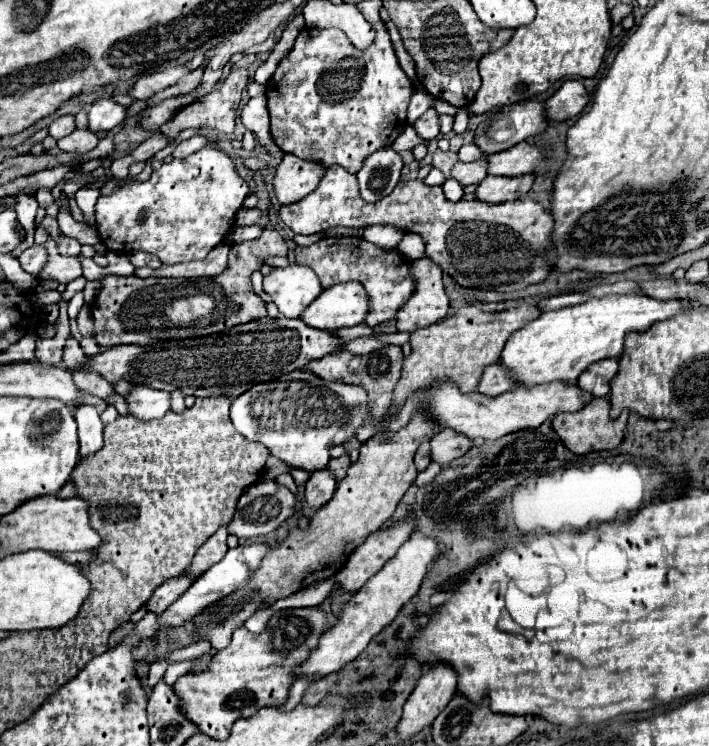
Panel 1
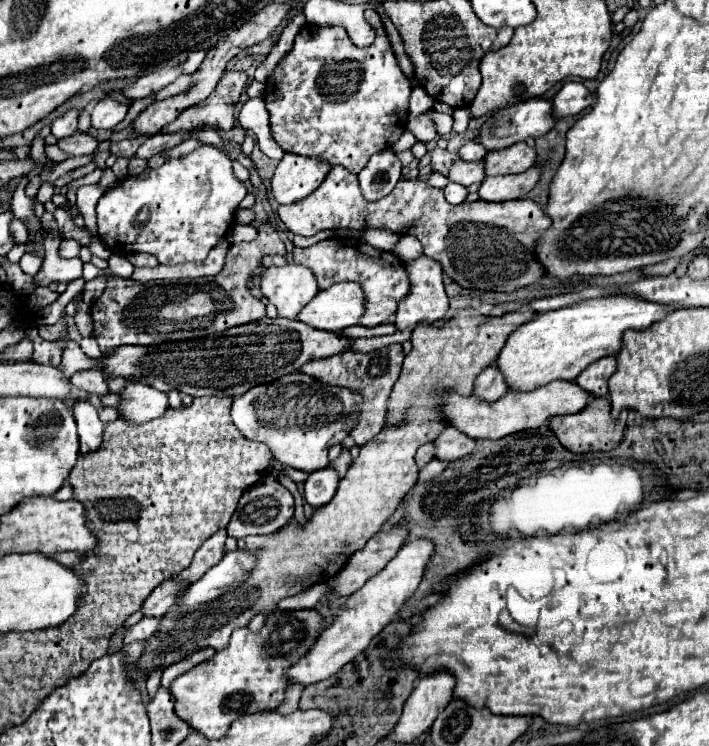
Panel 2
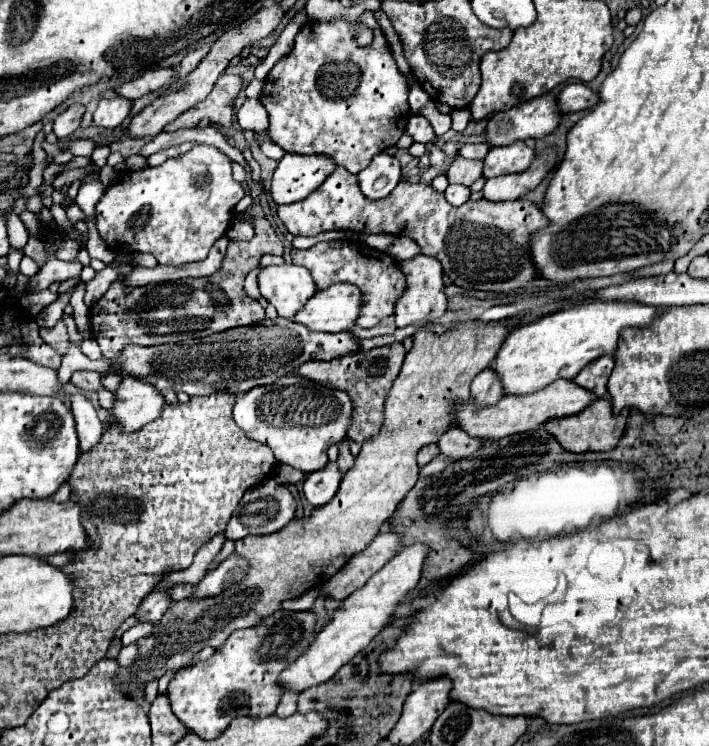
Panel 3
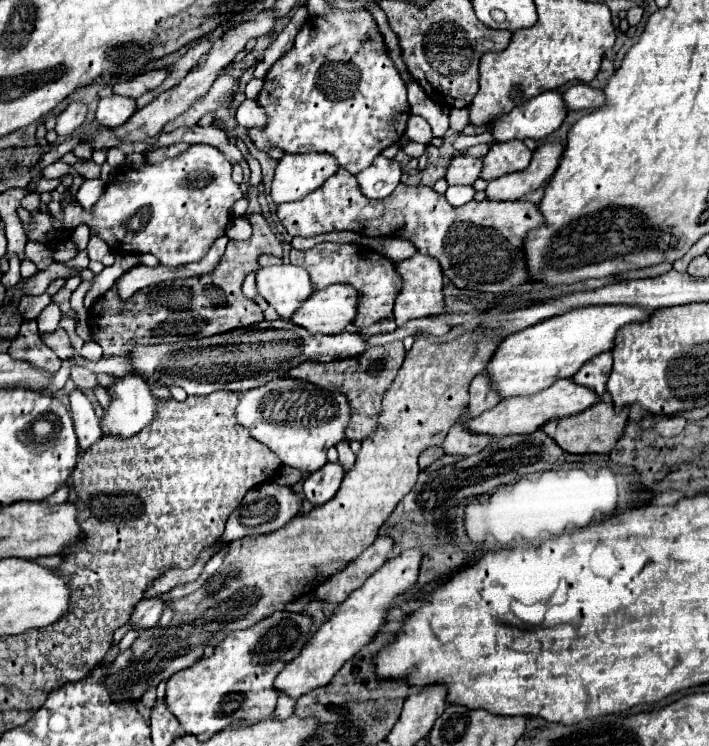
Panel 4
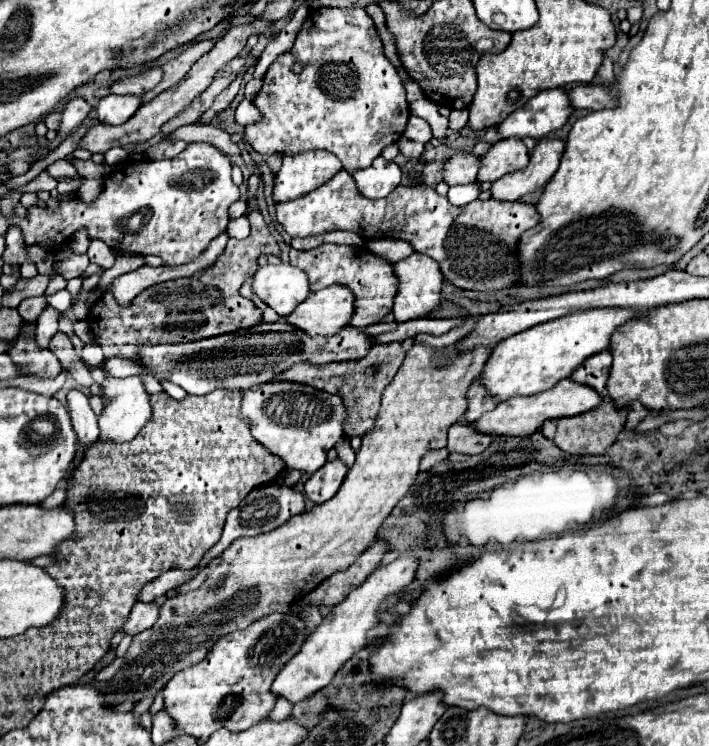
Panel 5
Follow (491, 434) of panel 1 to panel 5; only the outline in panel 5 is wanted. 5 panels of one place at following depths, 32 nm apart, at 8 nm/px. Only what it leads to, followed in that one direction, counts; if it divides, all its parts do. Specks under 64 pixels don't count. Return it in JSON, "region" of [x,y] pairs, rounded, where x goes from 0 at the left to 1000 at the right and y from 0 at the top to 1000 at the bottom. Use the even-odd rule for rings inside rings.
{"region":[[[804,507],[790,509],[779,523],[753,528],[753,531],[739,531],[739,534],[719,534],[714,539],[705,539],[694,552],[685,552],[671,568],[671,576],[677,579],[694,579],[697,584],[748,584],[753,582],[770,563],[779,560],[801,560],[801,558],[815,558],[829,550],[843,547],[849,539],[849,531],[841,528],[835,520],[827,515],[815,515]]]}

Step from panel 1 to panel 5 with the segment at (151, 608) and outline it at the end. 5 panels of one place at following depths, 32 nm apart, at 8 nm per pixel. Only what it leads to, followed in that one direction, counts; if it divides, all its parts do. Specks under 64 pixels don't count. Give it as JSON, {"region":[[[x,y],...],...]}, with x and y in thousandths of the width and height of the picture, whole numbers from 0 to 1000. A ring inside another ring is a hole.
{"region":[[[192,807],[189,815],[186,815],[186,820],[183,820],[183,826],[181,826],[181,831],[172,836],[169,845],[172,845],[175,850],[192,853],[192,850],[197,850],[200,845],[214,842],[223,820],[226,820],[226,815],[223,815],[217,807],[209,807],[209,810]]]}

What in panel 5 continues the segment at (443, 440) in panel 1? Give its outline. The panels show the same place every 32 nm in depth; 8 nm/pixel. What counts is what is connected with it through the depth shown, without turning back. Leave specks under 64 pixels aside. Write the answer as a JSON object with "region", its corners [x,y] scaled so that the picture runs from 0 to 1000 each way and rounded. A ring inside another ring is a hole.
{"region":[[[638,568],[632,576],[632,606],[649,606],[649,609],[677,609],[683,606],[694,592],[694,582],[674,579],[671,574],[663,574],[663,568]]]}

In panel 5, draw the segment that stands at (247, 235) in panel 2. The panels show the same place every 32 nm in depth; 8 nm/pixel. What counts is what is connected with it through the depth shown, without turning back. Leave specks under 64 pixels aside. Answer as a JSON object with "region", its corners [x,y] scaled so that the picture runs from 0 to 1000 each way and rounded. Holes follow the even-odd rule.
{"region":[[[339,290],[333,295],[324,295],[322,300],[322,314],[327,319],[347,319],[353,311],[353,300],[350,300],[350,292],[347,290]]]}

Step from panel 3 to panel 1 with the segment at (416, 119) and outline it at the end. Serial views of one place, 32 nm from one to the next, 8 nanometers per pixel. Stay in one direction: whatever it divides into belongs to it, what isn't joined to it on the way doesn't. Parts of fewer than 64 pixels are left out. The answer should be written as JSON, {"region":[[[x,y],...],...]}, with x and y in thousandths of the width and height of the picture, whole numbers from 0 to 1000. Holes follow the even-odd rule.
{"region":[[[606,145],[604,150],[598,150],[598,155],[592,155],[587,161],[587,166],[581,166],[581,172],[587,174],[587,180],[598,188],[609,188],[618,185],[621,174],[618,174],[618,153],[612,145]]]}

